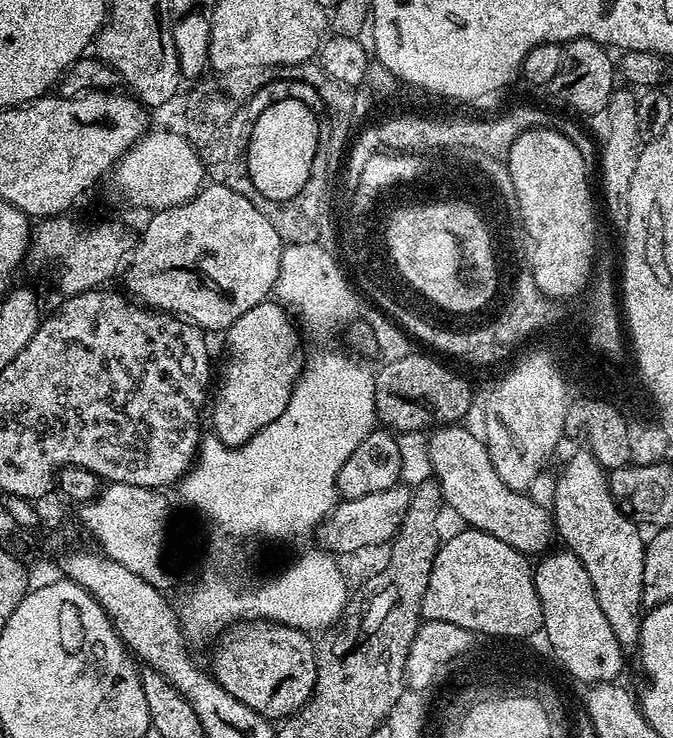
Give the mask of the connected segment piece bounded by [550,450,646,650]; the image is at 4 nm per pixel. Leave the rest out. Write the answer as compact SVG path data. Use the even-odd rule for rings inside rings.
M587 450L576 452L564 464L556 480L556 493L552 496L550 511L554 528L564 539L563 547L572 552L586 566L590 582L594 586L594 598L614 630L621 648L635 649L640 643L640 622L644 598L644 550L645 537L640 537L637 521L620 508L608 488L608 472Z

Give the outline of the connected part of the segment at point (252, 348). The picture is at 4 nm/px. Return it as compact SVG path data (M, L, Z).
M269 298L263 300L258 306L246 310L238 318L238 322L231 324L226 330L228 336L228 365L224 368L224 381L220 384L220 401L213 403L212 424L214 434L228 448L239 448L246 443L258 430L270 426L274 418L278 418L286 410L296 389L296 382L306 367L306 355L300 345L300 336L292 325L289 309L283 303Z

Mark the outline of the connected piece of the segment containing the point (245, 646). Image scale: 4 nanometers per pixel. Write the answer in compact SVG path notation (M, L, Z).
M264 618L242 620L236 627L225 629L221 633L222 644L214 654L214 670L212 669L216 683L267 720L284 720L293 712L300 711L307 704L313 686L316 685L317 651L312 638L303 629Z

